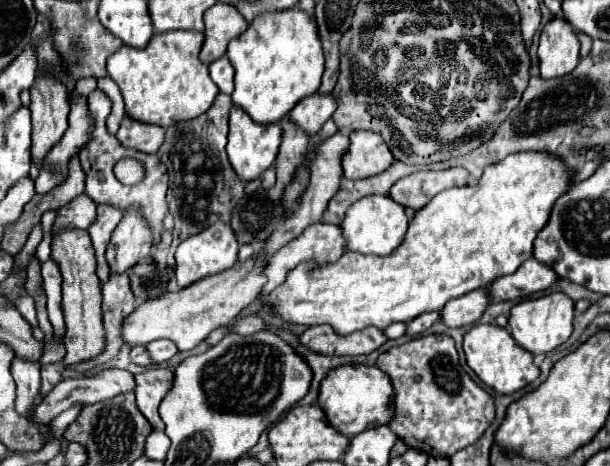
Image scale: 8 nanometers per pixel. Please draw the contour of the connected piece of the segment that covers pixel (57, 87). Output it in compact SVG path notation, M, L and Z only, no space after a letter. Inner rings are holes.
M41 76L31 88L31 158L41 170L49 150L61 140L67 130L67 92L53 76Z

